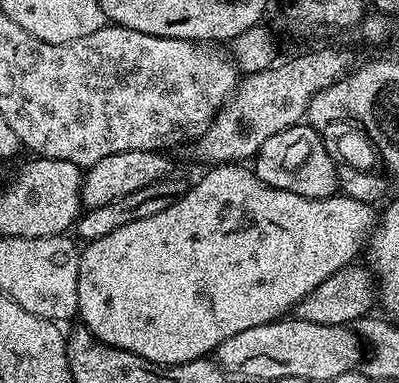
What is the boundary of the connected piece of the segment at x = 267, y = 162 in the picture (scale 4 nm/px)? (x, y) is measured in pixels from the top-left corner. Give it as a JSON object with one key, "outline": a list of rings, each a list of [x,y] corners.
{"outline":[[[306,122],[295,124],[289,130],[281,130],[281,134],[273,134],[273,138],[266,140],[265,146],[261,146],[253,158],[253,171],[261,182],[301,198],[324,200],[336,195],[340,187],[336,157],[325,150],[325,142],[317,130]]]}

